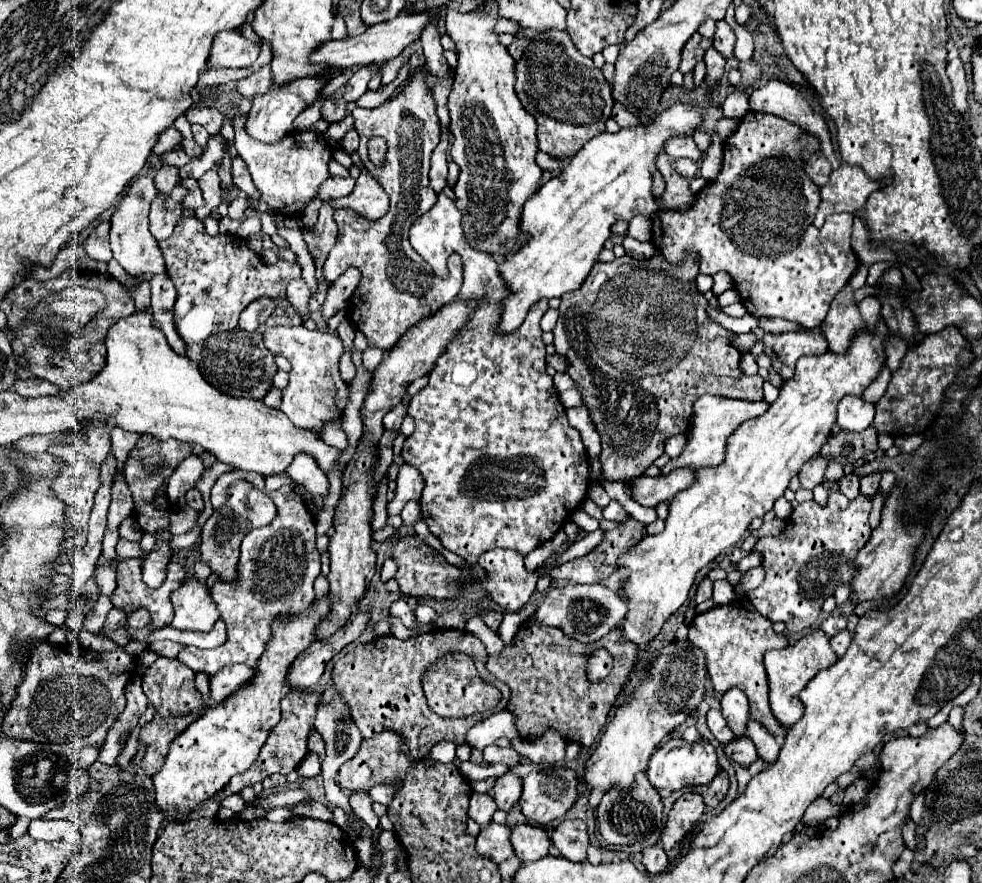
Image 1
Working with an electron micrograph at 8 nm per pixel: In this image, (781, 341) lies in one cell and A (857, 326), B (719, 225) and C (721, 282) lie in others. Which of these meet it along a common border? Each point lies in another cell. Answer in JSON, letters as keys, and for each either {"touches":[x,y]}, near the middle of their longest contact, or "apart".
{"A":{"touches":[825,337]},"B":{"touches":[811,328]},"C":"apart"}

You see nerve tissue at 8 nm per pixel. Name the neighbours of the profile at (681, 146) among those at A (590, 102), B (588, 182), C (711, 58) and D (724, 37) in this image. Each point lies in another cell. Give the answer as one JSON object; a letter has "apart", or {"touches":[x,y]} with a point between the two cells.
{"A":"apart","B":{"touches":[673,136]},"C":"apart","D":"apart"}

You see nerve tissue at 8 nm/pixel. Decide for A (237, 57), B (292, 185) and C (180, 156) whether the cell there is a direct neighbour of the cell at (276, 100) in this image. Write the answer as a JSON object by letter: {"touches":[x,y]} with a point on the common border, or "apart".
{"A":"apart","B":{"touches":[262,141]},"C":"apart"}

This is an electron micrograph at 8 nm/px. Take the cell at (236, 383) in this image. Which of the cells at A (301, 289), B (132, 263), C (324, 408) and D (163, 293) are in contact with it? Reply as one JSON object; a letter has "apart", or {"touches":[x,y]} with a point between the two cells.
{"A":{"touches":[288,284]},"B":{"touches":[162,256]},"C":{"touches":[267,348]},"D":{"touches":[173,312]}}

